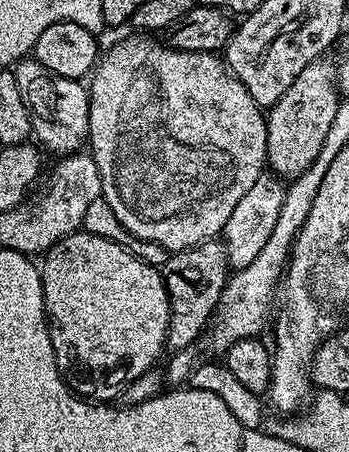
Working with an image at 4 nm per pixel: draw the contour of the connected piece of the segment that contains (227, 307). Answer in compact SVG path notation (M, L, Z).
M313 168L292 179L286 187L283 205L275 222L267 243L263 249L245 269L236 271L225 284L213 317L214 338L220 342L220 347L227 347L237 339L258 337L267 320L271 300L280 283L284 268L288 261L289 251L297 236L299 228L306 222L307 214L311 210L312 201L318 192L319 184L323 182L324 174L313 174Z

